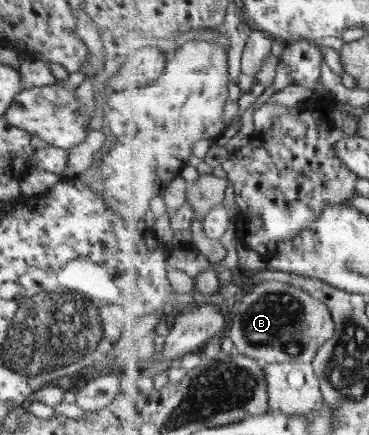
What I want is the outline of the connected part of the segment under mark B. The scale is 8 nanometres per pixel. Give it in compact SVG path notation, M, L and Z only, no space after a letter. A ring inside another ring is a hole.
M279 281L255 283L253 291L237 303L233 315L229 329L229 337L233 344L240 354L247 354L262 363L312 363L318 349L337 331L337 324L327 304L303 288Z

